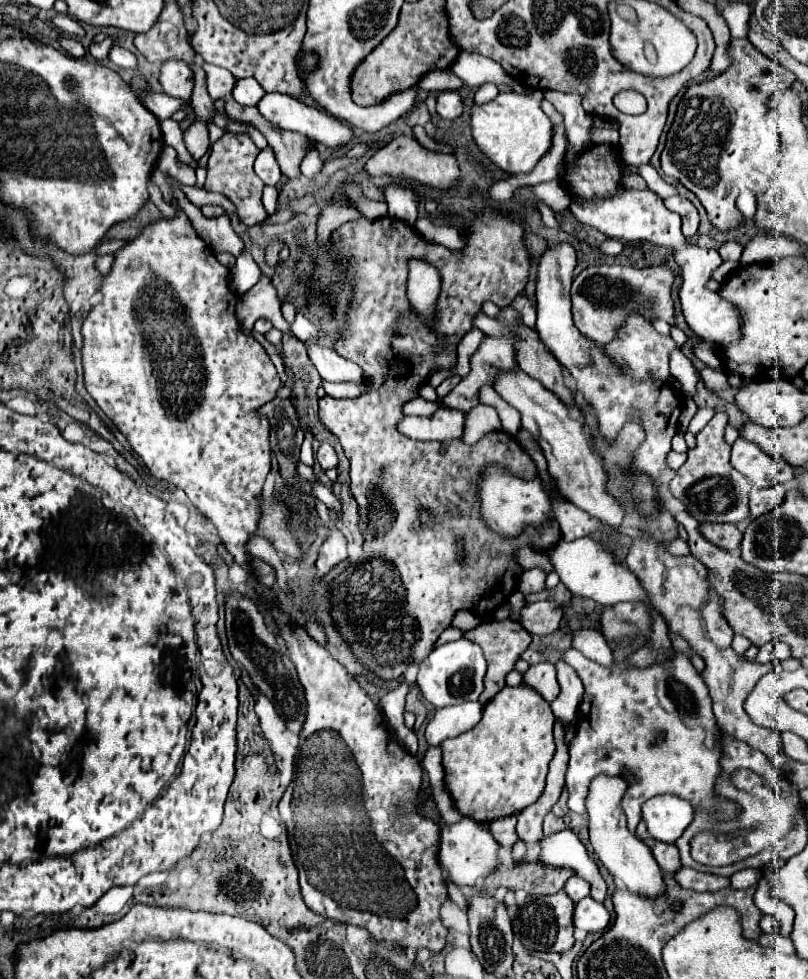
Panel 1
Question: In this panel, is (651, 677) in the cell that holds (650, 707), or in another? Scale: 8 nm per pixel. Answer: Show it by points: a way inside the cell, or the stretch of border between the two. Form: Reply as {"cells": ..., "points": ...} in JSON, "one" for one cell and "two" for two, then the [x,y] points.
{"cells":"one","points":[[649,692]]}

